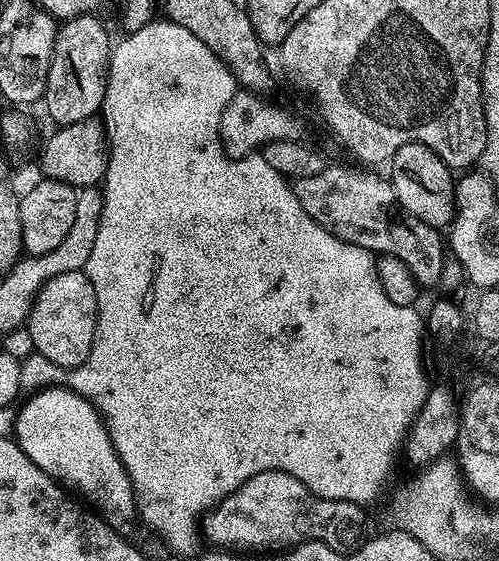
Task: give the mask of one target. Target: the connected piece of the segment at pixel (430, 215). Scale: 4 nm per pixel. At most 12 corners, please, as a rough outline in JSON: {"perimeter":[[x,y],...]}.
{"perimeter":[[419,142],[388,163],[398,202],[435,228],[454,220],[455,175]]}

